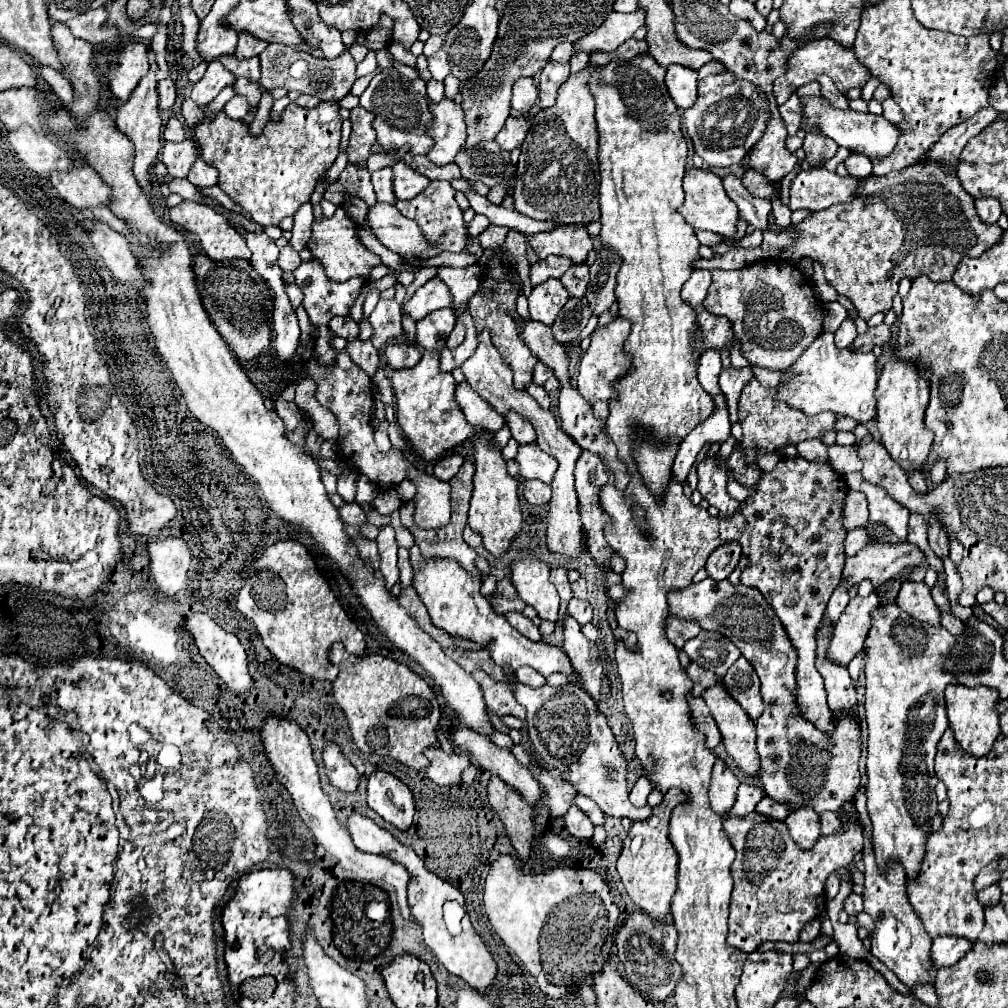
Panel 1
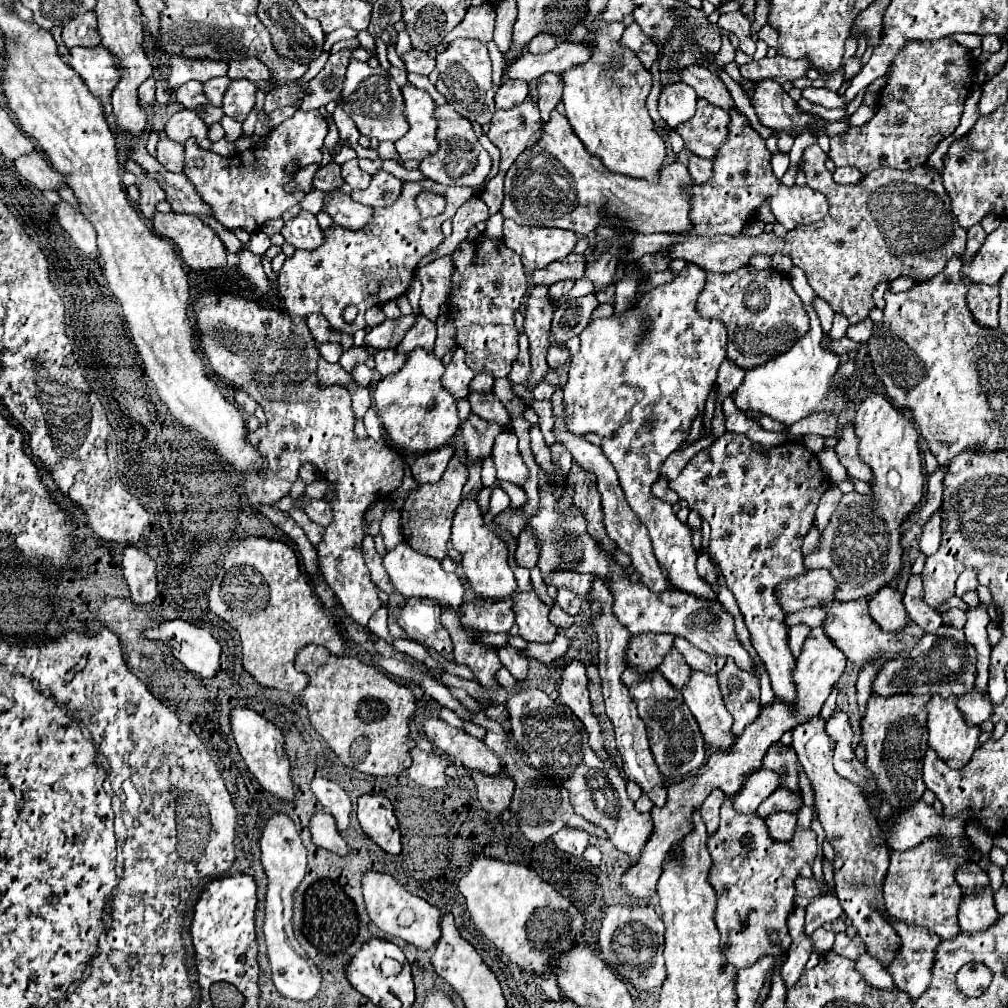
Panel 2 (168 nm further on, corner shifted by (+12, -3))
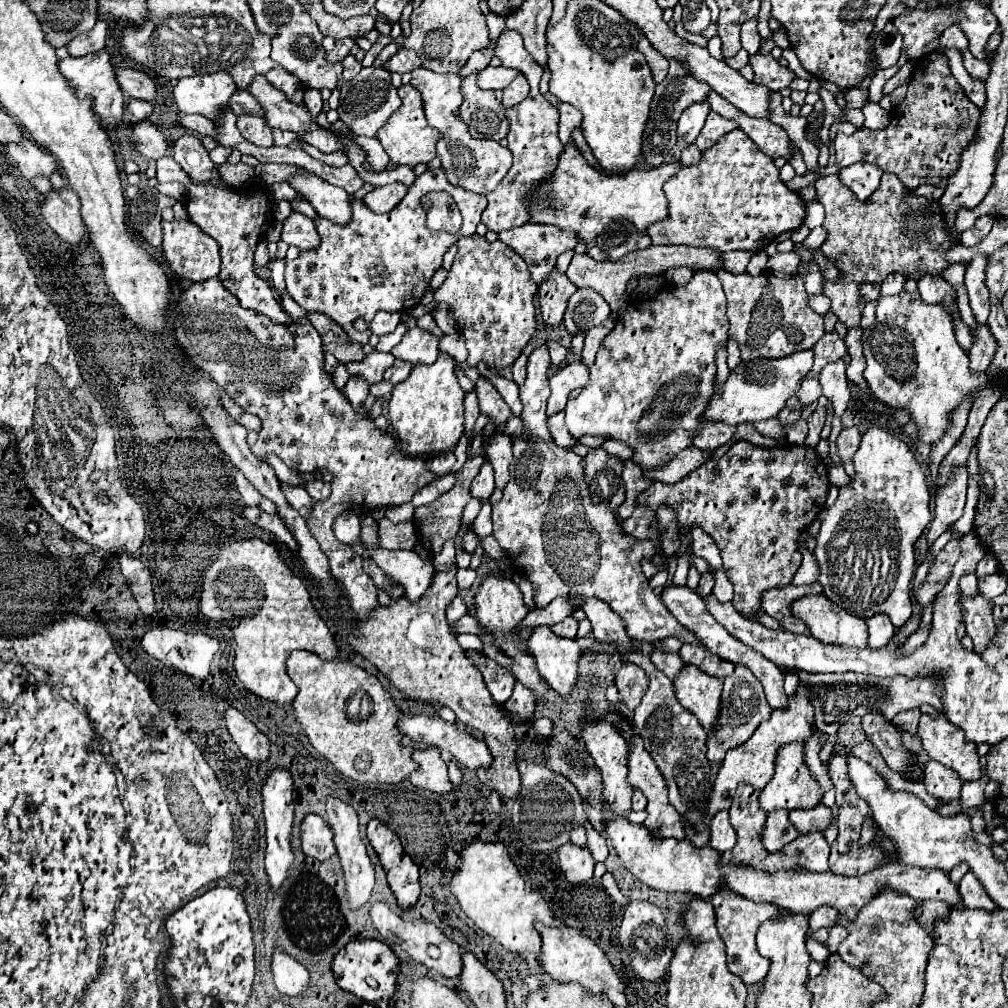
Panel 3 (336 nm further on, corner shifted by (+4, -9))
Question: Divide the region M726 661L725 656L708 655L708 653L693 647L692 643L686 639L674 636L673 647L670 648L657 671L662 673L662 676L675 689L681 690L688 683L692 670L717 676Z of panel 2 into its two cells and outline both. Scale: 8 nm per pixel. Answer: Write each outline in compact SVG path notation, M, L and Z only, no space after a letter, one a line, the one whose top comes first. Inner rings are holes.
M674 636L673 647L684 656L685 663L688 663L692 670L701 671L704 674L717 676L727 661L725 656L712 656L704 653L682 637Z
M675 647L670 648L669 653L657 669L675 689L679 690L688 683L692 671L688 663L685 663L684 656Z

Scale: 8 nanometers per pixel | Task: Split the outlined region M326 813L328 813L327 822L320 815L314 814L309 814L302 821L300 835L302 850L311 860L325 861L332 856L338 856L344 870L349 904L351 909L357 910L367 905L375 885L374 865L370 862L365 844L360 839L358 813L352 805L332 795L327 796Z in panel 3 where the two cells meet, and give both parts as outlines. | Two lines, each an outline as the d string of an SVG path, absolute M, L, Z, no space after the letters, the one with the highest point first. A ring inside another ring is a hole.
M332 795L327 796L326 813L328 813L327 822L334 832L334 845L336 846L337 856L344 870L349 904L351 909L357 910L367 905L373 894L373 887L375 885L374 865L370 862L365 844L360 839L358 813L352 805Z
M309 814L304 818L300 838L308 859L325 861L337 856L332 827L320 815Z

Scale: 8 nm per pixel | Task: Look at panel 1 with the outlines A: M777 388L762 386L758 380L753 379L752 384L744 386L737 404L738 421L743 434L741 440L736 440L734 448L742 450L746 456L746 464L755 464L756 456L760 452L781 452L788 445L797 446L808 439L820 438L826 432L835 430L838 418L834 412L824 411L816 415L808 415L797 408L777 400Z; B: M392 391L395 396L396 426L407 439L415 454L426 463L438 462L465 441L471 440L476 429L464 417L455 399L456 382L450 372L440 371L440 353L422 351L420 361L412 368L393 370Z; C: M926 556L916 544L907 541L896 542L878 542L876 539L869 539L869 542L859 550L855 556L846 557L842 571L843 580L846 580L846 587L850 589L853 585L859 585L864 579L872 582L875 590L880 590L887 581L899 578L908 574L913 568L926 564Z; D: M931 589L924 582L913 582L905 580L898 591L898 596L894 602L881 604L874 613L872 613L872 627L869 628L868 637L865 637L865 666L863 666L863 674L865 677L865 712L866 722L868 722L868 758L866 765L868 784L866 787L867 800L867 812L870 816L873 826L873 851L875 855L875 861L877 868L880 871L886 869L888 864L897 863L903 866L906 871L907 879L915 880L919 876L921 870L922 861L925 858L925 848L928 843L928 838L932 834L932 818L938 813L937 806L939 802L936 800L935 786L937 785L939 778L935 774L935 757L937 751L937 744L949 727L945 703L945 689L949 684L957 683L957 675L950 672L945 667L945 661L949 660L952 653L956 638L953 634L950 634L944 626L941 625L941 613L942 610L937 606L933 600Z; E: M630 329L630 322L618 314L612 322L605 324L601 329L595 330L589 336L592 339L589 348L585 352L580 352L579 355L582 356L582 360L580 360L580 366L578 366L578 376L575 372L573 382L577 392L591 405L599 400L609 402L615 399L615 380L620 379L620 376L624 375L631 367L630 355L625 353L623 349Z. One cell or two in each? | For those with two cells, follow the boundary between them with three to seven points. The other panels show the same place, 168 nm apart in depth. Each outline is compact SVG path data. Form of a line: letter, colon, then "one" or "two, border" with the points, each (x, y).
A: one
B: one
C: one
D: two, border (893, 602), (917, 619), (926, 623), (940, 625)
E: one

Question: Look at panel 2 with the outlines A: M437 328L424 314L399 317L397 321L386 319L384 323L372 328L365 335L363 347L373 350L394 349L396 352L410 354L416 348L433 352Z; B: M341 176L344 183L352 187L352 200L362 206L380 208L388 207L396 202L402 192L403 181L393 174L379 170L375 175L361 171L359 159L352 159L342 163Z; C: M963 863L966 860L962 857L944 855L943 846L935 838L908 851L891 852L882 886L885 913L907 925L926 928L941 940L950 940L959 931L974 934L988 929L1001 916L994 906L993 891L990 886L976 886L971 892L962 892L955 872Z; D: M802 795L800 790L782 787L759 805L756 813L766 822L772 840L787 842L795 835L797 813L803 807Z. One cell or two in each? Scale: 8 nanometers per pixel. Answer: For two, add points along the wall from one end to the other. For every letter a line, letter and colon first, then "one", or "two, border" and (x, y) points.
A: two, border (417, 317), (400, 339), (395, 350)
B: two, border (372, 176), (368, 186), (363, 189), (353, 190)
C: two, border (963, 892), (957, 909), (958, 925), (961, 930)
D: two, border (796, 814), (794, 812), (774, 811), (763, 818)

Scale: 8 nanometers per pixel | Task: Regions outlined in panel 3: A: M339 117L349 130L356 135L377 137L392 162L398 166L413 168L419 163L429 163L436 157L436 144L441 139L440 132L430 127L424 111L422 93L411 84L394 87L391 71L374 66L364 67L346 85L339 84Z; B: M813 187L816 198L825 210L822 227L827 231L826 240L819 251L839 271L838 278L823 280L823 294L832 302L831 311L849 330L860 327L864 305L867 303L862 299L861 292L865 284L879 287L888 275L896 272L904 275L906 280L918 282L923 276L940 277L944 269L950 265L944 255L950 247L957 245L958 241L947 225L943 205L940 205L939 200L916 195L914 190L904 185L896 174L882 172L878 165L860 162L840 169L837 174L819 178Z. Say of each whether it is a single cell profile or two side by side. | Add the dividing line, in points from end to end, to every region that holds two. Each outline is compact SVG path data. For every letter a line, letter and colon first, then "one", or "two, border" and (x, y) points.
A: two, border (398, 88), (397, 93), (401, 104), (376, 133), (377, 136)
B: two, border (883, 172), (879, 184), (865, 200), (859, 200), (854, 197), (840, 182), (837, 173)

